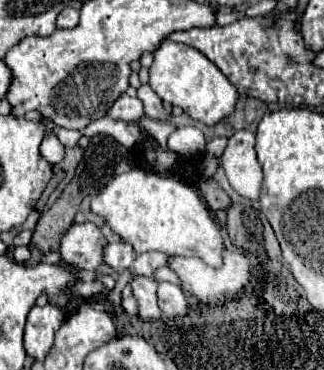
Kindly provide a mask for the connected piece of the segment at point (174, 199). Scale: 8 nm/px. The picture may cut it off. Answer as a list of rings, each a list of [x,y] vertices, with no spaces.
[[[145,169],[121,173],[91,201],[91,209],[103,215],[107,225],[139,253],[163,251],[179,257],[197,257],[211,267],[223,265],[225,239],[217,219],[195,187],[173,177],[163,177]]]

